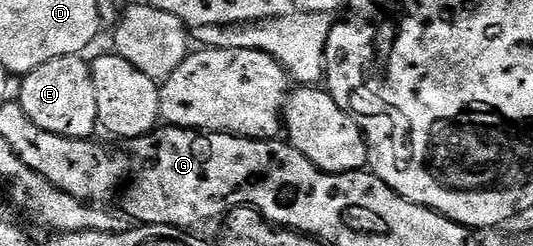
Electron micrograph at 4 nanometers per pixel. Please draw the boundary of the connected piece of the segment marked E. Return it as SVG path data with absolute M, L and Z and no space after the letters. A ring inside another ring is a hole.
M82 56L53 59L22 78L23 86L19 89L17 100L20 107L25 111L25 115L29 115L29 119L33 119L33 123L37 123L37 127L41 127L45 131L53 131L62 137L87 139L94 134L91 132L97 129L99 125L97 95L93 87L90 64L86 60L83 62L83 60Z

